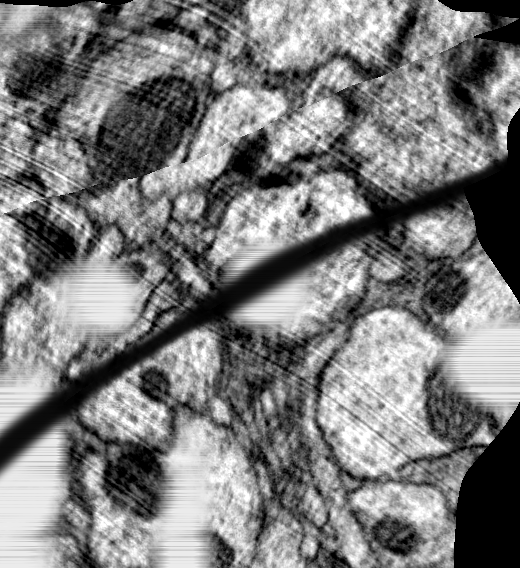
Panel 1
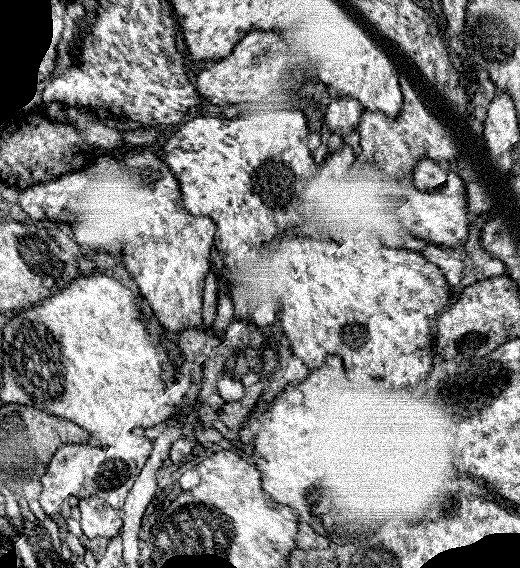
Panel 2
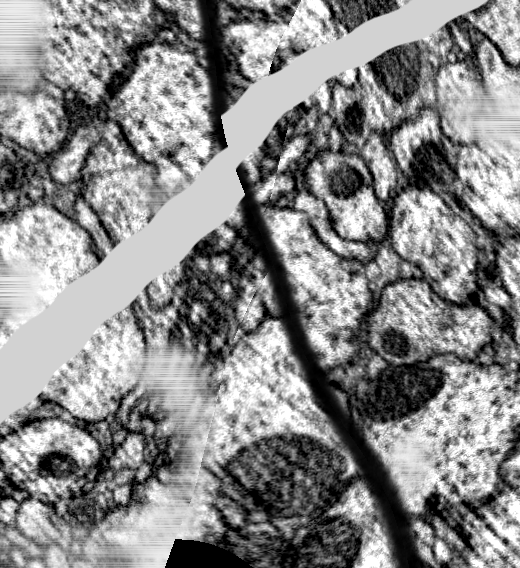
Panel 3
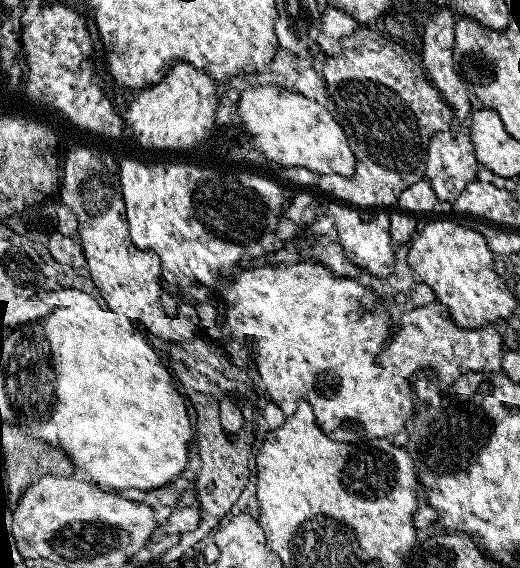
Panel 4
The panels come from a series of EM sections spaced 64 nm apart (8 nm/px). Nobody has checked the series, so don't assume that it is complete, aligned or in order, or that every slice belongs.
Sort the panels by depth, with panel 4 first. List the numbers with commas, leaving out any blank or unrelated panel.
4, 2, 1, 3

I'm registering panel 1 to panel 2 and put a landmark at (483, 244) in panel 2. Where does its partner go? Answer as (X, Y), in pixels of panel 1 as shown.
(86, 340)

